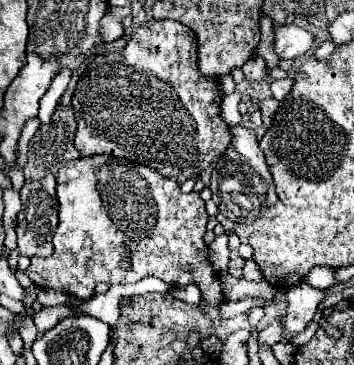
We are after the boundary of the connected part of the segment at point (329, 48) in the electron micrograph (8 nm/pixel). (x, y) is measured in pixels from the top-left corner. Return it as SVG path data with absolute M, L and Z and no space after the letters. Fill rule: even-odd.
M323 40L321 44L317 44L315 46L315 50L313 50L313 56L315 58L319 58L319 60L325 60L325 58L329 58L329 54L335 50L335 44L331 42L331 40Z

